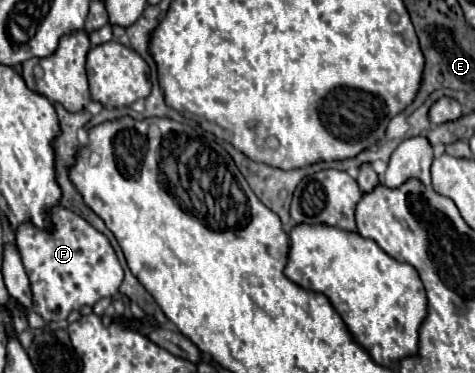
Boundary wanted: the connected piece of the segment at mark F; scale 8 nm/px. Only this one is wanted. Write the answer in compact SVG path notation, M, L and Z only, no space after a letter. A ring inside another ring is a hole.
M54 206L50 220L52 228L46 230L36 228L32 222L20 224L16 228L16 246L30 280L32 310L46 322L60 322L72 310L94 306L100 298L114 296L124 278L124 270L110 240L82 216L64 206Z

